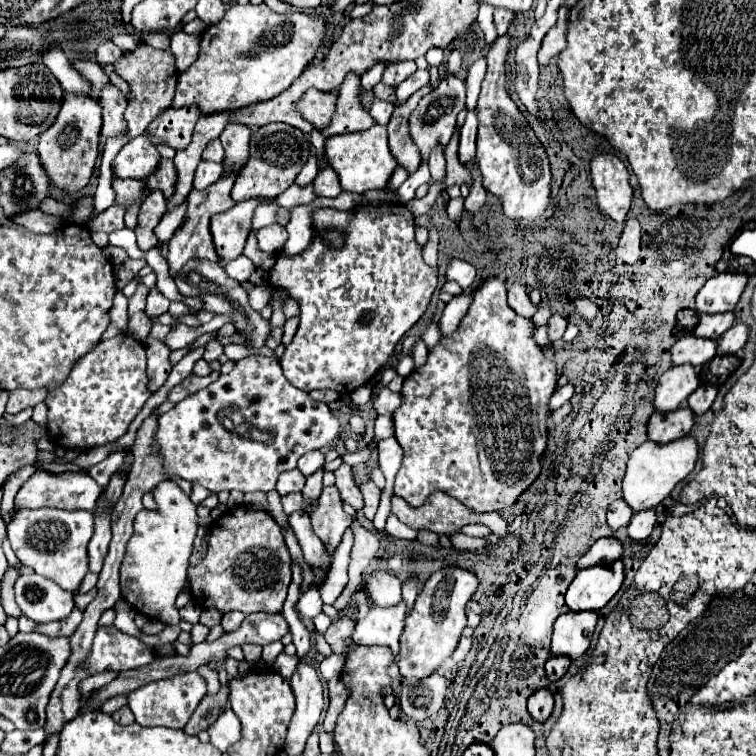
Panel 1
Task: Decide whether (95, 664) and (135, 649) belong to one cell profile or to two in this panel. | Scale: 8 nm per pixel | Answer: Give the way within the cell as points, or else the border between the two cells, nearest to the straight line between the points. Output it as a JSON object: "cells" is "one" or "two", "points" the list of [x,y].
{"cells":"one","points":[[113,648]]}

